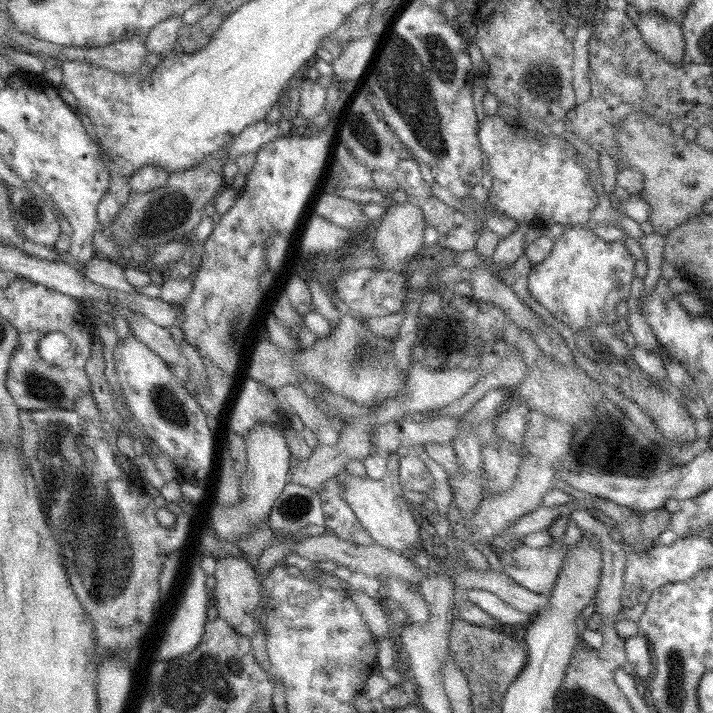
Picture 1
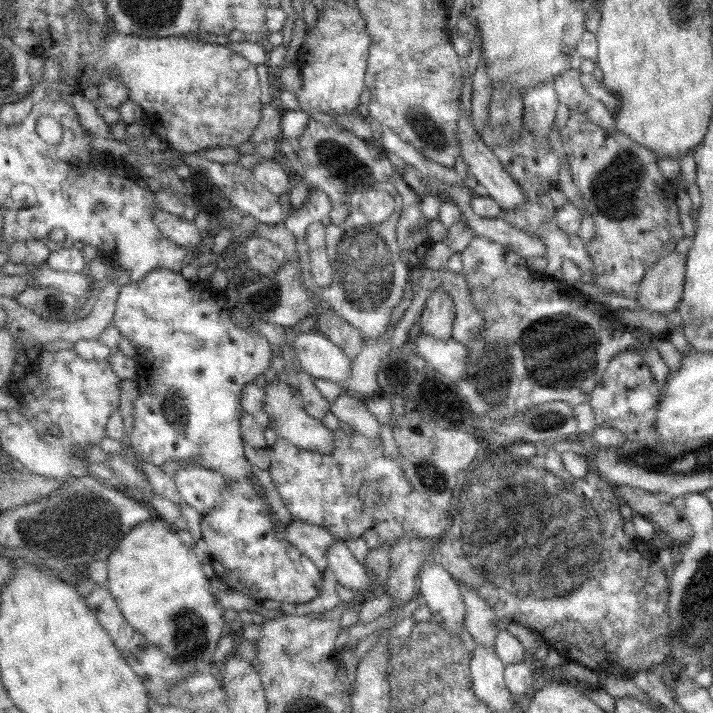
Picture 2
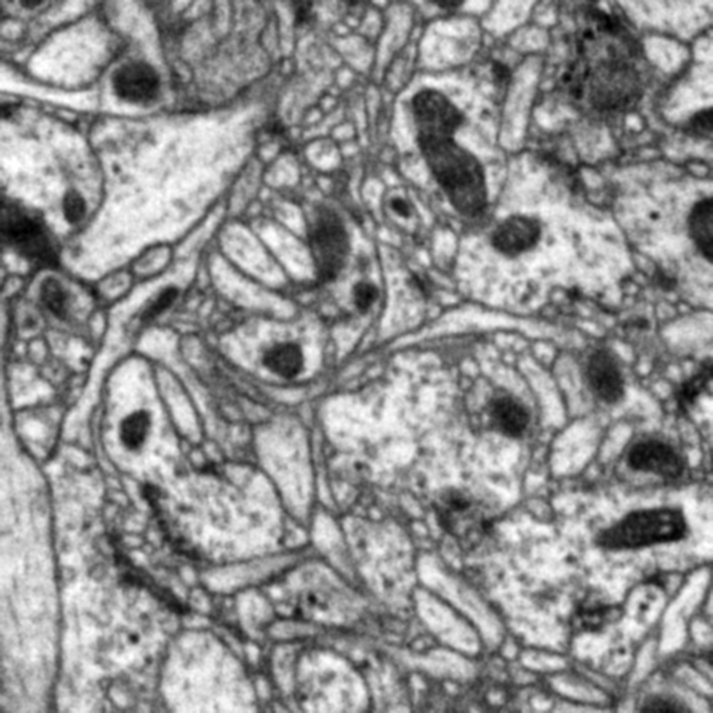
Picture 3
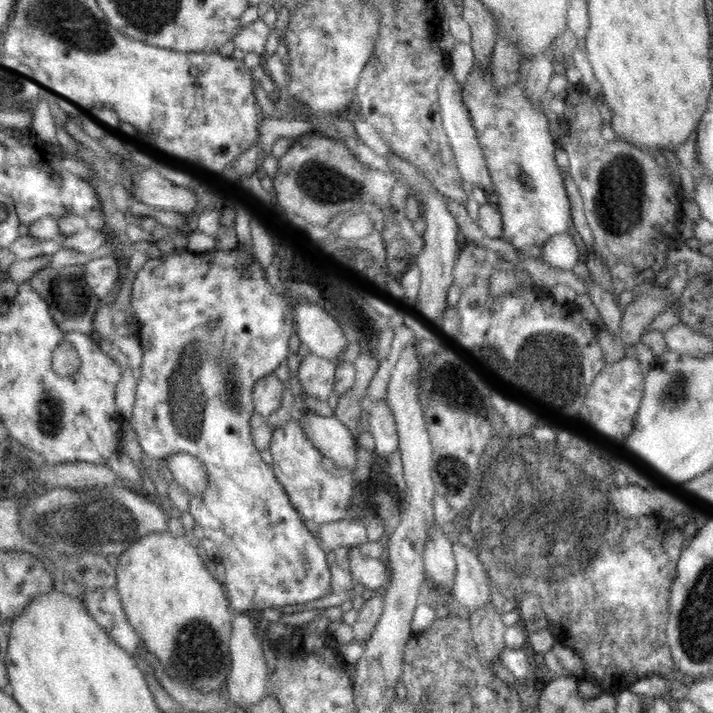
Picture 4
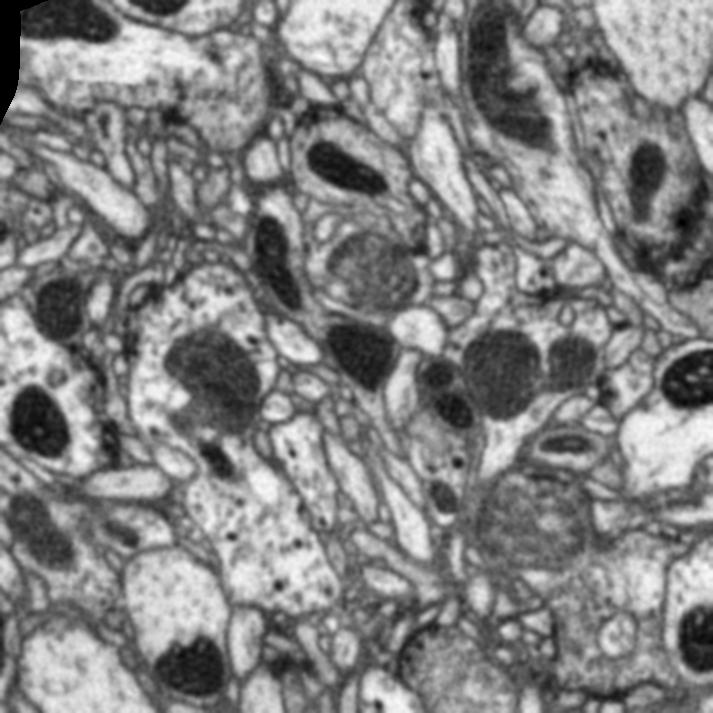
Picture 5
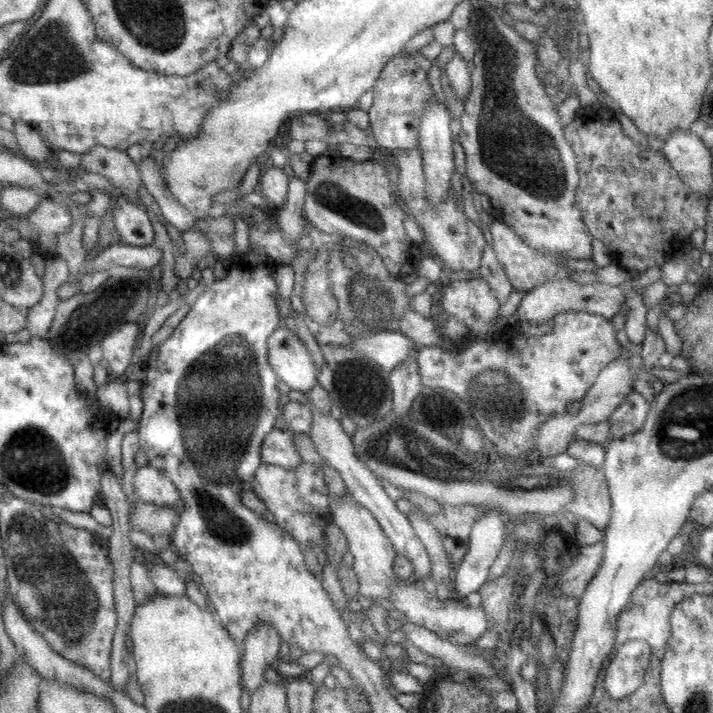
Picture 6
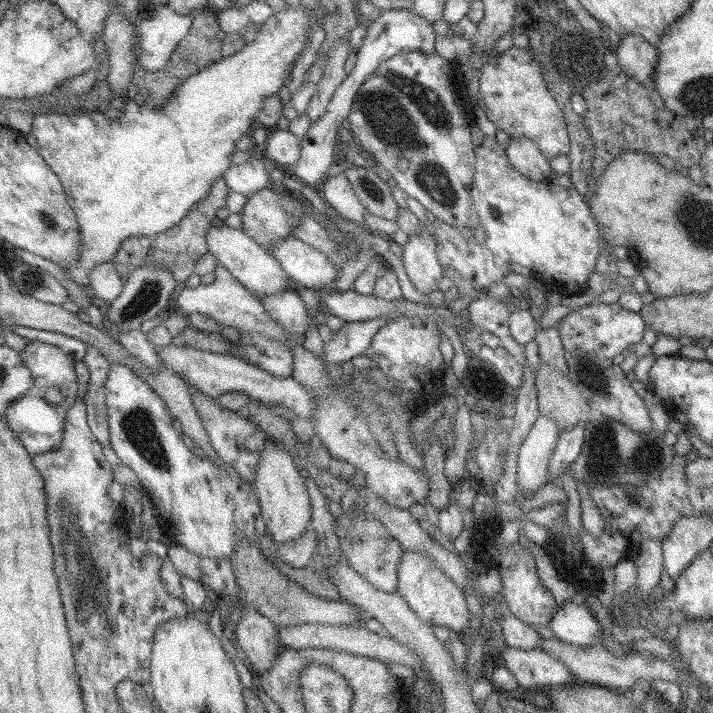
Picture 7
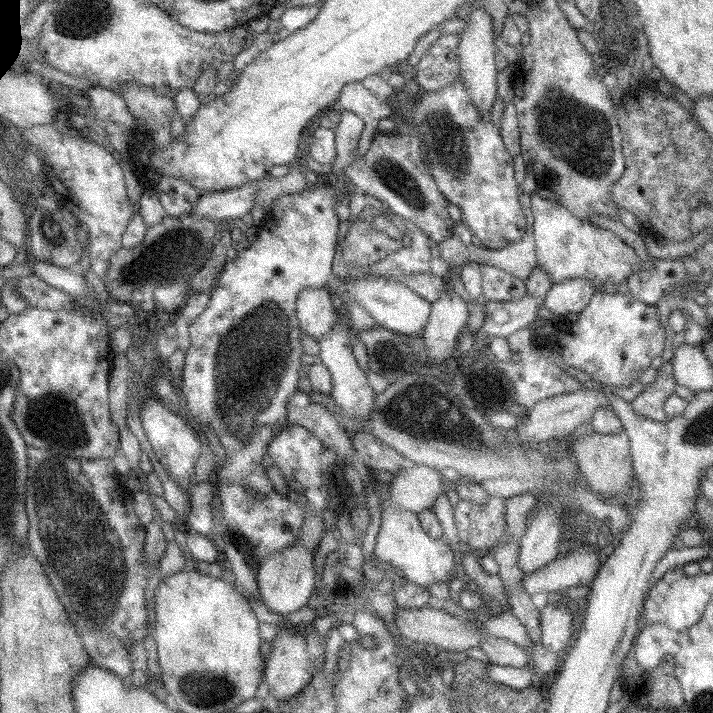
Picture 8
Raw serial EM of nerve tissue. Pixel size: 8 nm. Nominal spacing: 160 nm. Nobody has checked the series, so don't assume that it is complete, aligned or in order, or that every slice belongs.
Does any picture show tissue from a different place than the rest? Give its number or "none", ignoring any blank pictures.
none

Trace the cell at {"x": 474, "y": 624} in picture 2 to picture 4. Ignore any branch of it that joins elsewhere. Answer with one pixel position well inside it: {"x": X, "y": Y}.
{"x": 471, "y": 588}

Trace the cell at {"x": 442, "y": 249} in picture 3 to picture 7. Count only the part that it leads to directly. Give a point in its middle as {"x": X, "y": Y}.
{"x": 421, "y": 260}

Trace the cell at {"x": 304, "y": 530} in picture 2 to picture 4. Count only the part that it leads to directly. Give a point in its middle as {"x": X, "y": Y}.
{"x": 346, "y": 533}

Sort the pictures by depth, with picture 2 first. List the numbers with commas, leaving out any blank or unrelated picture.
2, 4, 5, 6, 8, 1, 7, 3

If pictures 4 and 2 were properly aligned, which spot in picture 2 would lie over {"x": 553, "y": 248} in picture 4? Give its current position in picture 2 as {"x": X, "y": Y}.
{"x": 560, "y": 237}

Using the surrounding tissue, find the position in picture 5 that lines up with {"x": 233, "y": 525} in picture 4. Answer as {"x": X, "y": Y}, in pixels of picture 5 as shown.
{"x": 236, "y": 522}

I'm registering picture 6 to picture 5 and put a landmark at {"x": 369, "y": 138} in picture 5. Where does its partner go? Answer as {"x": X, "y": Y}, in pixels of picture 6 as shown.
{"x": 372, "y": 176}

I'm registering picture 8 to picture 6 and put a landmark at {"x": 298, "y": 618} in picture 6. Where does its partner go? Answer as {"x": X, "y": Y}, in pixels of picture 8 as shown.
{"x": 317, "y": 583}

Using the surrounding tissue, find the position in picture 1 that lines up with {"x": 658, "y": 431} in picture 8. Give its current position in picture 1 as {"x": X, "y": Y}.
{"x": 631, "y": 390}

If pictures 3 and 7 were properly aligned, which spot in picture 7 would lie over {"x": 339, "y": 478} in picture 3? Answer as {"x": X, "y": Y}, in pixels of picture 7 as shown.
{"x": 325, "y": 466}

